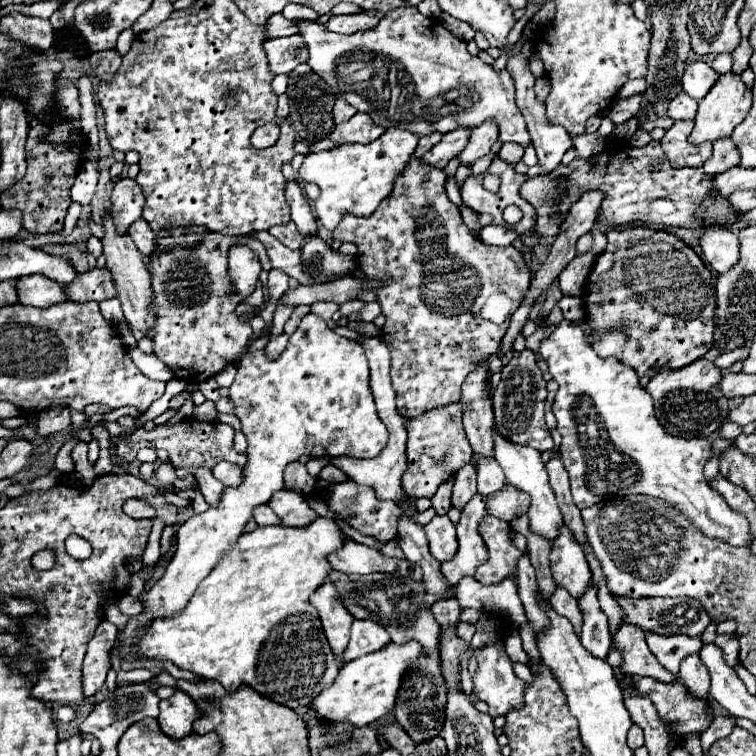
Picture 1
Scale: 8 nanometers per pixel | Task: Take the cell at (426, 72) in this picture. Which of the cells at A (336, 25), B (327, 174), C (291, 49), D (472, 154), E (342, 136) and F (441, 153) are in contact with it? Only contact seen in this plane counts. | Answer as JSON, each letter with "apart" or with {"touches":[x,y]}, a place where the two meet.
{"A":{"touches":[353,32]},"B":{"touches":[403,129]},"C":{"touches":[306,45]},"D":{"touches":[494,122]},"E":{"touches":[372,119]},"F":{"touches":[458,128]}}

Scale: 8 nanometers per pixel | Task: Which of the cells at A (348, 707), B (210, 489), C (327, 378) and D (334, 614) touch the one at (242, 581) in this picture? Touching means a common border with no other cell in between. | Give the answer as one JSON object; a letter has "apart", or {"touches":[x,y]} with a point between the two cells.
{"A":{"touches":[326,687]},"B":"apart","C":{"touches":[190,597]},"D":{"touches":[320,619]}}

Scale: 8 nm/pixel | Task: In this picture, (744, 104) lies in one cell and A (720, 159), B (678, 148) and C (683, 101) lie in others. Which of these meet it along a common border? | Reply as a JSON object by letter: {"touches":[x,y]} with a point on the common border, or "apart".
{"A":{"touches":[720,139]},"B":{"touches":[691,142]},"C":{"touches":[696,111]}}

